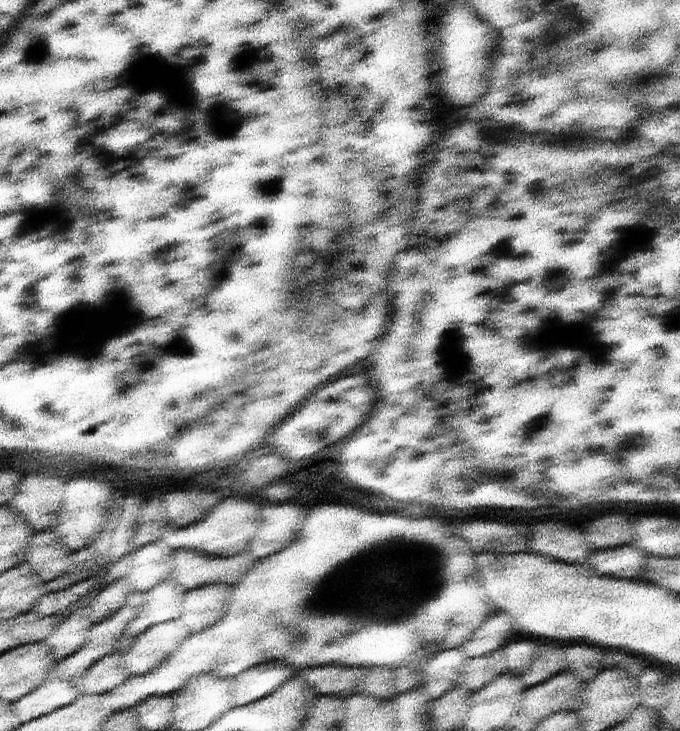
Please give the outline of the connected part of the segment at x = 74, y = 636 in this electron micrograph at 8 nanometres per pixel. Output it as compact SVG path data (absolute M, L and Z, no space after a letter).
M92 606L84 608L82 612L78 610L76 614L72 614L68 620L60 624L52 636L45 641L56 650L56 659L58 658L58 661L70 656L68 648L74 650L74 654L76 654L84 646L84 638L86 638L88 630L94 624L92 614L94 614Z

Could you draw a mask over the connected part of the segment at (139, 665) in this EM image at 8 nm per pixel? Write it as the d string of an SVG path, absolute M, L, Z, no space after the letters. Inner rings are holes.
M184 620L159 623L150 628L142 638L124 654L128 670L134 677L151 674L167 664L190 638L190 628Z

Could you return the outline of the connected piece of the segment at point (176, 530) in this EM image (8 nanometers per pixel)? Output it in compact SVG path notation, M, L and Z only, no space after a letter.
M234 496L234 498L222 500L212 510L212 514L208 514L200 522L195 522L190 526L176 526L174 522L168 522L162 534L164 534L167 546L172 548L194 550L216 557L229 557L239 555L242 550L246 550L252 536L256 534L256 530L259 530L258 516L260 516L258 504L252 504L246 498Z

